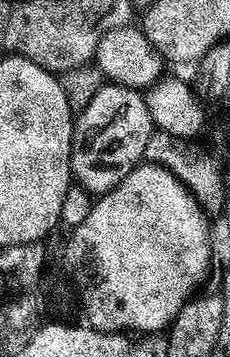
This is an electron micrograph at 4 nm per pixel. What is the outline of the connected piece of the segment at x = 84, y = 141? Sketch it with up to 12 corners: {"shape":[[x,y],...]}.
{"shape":[[105,83],[72,126],[73,179],[109,192],[154,125],[139,89]]}

